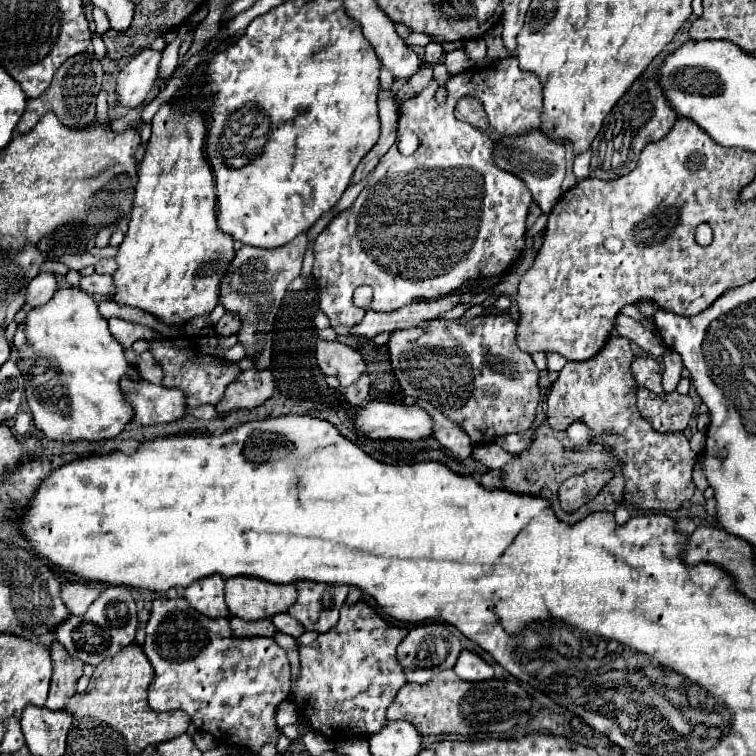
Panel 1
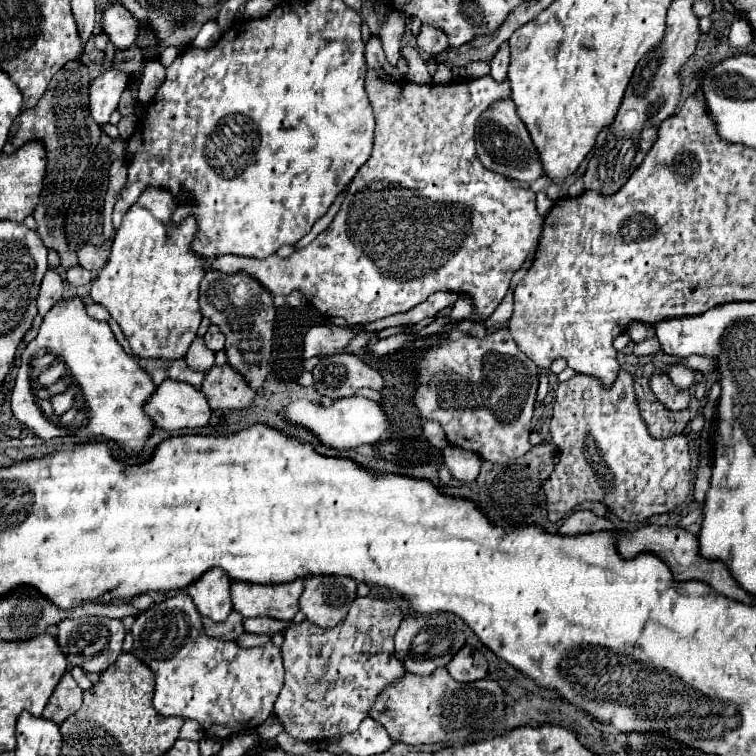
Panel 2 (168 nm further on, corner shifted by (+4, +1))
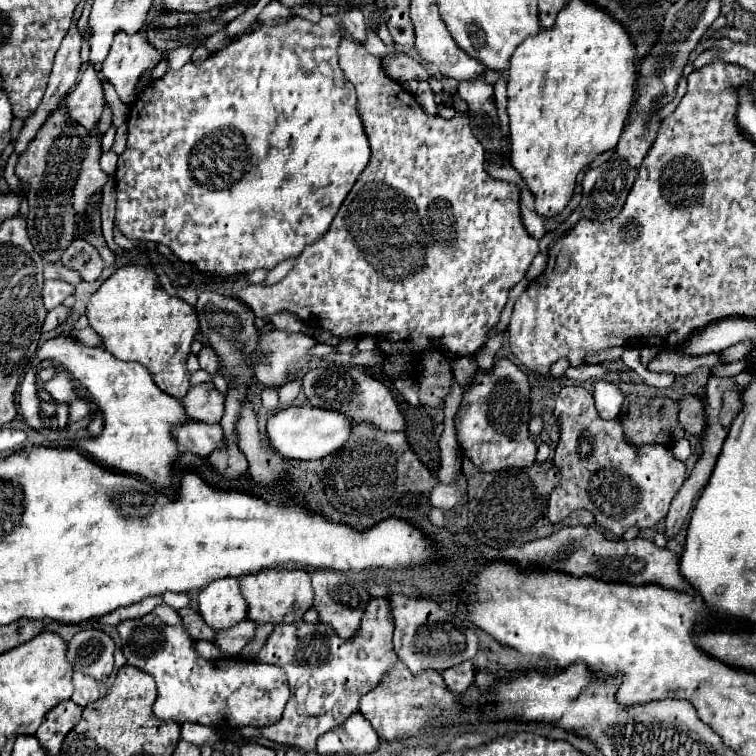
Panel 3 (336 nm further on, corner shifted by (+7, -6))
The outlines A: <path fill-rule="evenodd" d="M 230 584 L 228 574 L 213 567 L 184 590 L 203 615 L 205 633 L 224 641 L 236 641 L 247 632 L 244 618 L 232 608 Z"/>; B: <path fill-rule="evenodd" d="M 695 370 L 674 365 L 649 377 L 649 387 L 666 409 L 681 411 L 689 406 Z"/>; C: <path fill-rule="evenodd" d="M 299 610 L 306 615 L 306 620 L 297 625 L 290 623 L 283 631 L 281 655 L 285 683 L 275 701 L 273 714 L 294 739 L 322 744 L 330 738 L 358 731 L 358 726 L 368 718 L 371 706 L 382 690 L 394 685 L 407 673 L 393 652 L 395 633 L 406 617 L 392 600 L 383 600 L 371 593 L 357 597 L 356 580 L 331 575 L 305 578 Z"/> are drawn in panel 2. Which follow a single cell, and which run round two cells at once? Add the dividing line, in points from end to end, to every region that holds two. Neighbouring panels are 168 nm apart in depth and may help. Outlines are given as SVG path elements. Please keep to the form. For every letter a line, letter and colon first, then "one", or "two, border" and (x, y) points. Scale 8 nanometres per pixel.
A: two, border (233, 610), (222, 621), (203, 617)
B: two, border (666, 371), (665, 373), (677, 387), (691, 391)
C: two, border (356, 596), (350, 603), (347, 613), (333, 626), (320, 626), (305, 620)

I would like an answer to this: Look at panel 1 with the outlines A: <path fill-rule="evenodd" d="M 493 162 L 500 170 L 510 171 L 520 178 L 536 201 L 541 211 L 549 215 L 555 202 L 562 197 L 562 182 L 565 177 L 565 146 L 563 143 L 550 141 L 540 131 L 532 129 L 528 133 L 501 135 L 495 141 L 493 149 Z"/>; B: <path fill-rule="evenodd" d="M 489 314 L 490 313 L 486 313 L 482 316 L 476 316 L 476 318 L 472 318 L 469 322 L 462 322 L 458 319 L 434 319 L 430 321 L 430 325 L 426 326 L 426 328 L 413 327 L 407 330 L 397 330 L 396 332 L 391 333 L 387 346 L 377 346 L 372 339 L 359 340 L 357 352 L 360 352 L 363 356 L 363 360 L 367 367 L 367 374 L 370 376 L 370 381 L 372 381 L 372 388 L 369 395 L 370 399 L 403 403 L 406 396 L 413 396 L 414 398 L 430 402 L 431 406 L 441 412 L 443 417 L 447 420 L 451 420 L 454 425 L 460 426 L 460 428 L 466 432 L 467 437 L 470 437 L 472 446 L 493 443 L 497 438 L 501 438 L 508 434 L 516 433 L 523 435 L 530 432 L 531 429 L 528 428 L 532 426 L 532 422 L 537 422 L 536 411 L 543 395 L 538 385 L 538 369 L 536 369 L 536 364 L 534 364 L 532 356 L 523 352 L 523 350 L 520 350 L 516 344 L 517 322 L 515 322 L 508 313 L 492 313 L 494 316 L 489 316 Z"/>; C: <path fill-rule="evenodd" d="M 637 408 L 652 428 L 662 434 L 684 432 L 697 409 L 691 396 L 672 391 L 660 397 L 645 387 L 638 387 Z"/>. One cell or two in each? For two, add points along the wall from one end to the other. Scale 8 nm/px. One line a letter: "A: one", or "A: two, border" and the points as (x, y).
A: one
B: two, border (387, 346), (393, 374), (405, 396)
C: one

